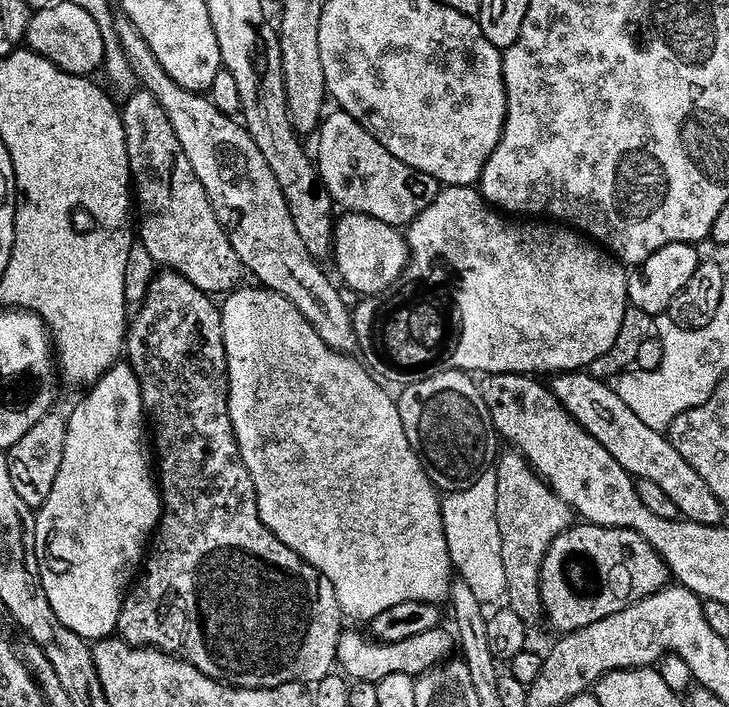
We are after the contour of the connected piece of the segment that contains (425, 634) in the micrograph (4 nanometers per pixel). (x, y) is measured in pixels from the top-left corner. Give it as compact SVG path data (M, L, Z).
M447 627L431 628L430 630L422 630L422 634L414 634L414 638L406 638L402 642L392 642L390 644L382 644L377 640L369 638L363 631L348 632L341 631L340 641L336 643L336 664L342 669L345 677L352 680L370 680L377 681L386 678L386 674L406 674L413 678L420 675L421 672L429 672L432 668L437 667L441 662L449 659L448 651L454 648L454 636L451 631L446 630Z

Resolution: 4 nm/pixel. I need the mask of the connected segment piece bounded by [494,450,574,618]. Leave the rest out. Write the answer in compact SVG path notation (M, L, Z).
M515 450L501 451L494 465L496 472L496 500L494 496L494 507L496 510L496 529L500 535L500 557L502 558L502 570L506 574L504 591L507 603L520 616L531 618L540 616L542 605L540 603L540 563L548 552L550 542L560 532L564 532L574 520L574 513L568 503L558 498L552 491L552 487L546 483L535 470L531 468L528 461Z

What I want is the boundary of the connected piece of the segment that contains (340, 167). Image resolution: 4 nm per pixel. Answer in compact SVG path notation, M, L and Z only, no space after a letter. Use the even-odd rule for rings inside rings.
M330 111L319 123L314 151L316 171L337 205L350 212L361 212L387 224L407 226L416 215L426 210L441 190L440 181L422 174L406 162L394 158L374 134L363 128L350 114ZM320 136L320 137L319 137Z

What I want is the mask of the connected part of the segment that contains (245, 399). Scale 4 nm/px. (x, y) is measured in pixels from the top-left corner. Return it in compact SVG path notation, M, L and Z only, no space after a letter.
M237 286L223 297L219 305L222 322L222 342L226 350L228 367L228 413L238 442L238 450L256 491L256 505L262 522L290 550L294 550L307 564L314 566L322 575L330 577L337 596L340 610L345 617L357 616L367 622L373 616L398 606L398 602L423 599L427 604L436 604L449 595L449 587L454 580L452 559L448 556L446 534L440 513L441 493L430 482L402 430L402 418L398 418L396 400L388 397L379 388L377 377L359 359L328 348L326 342L315 332L314 326L282 294L263 286L244 288Z

